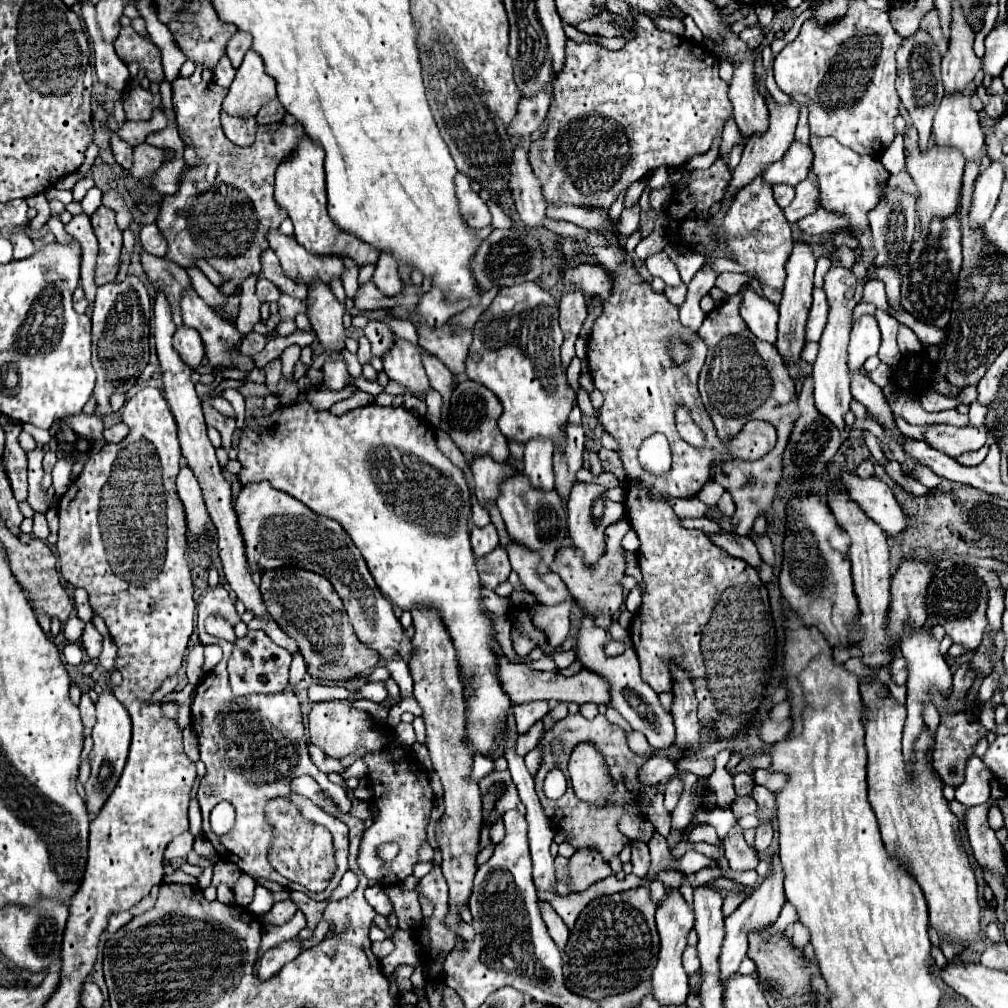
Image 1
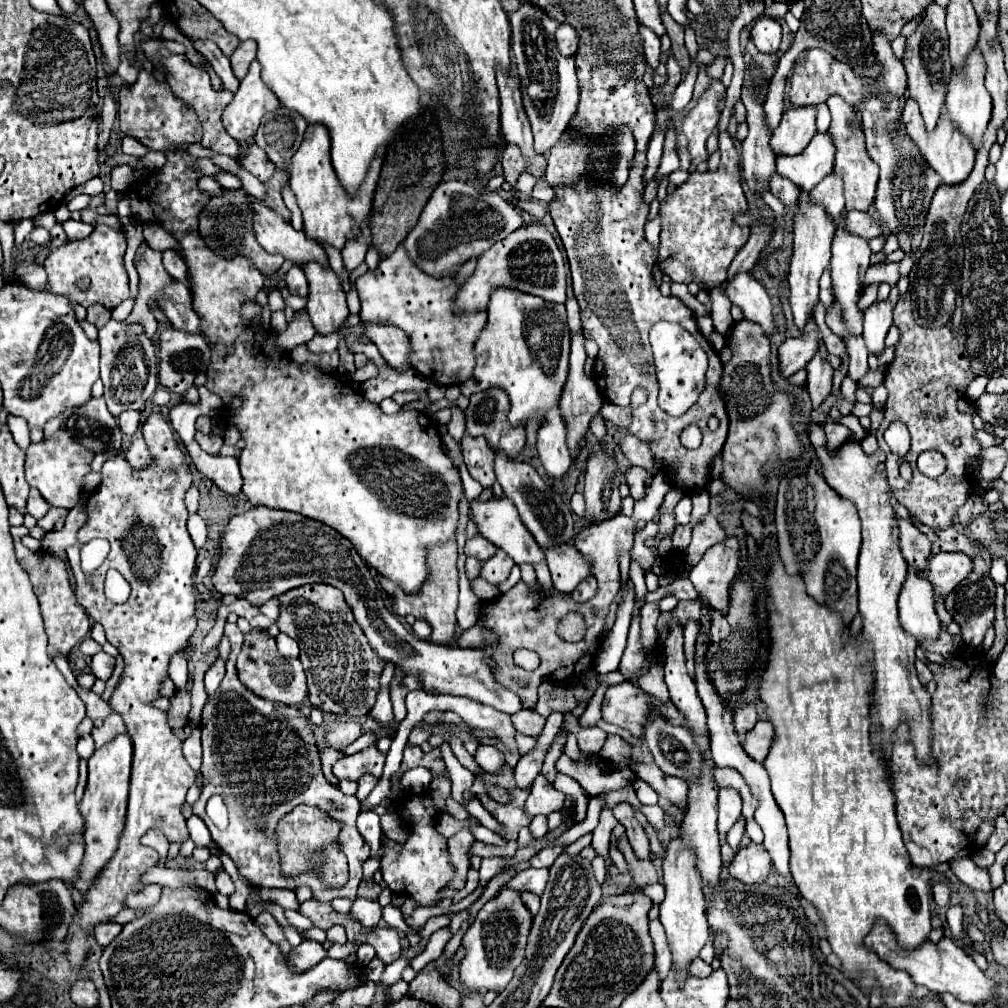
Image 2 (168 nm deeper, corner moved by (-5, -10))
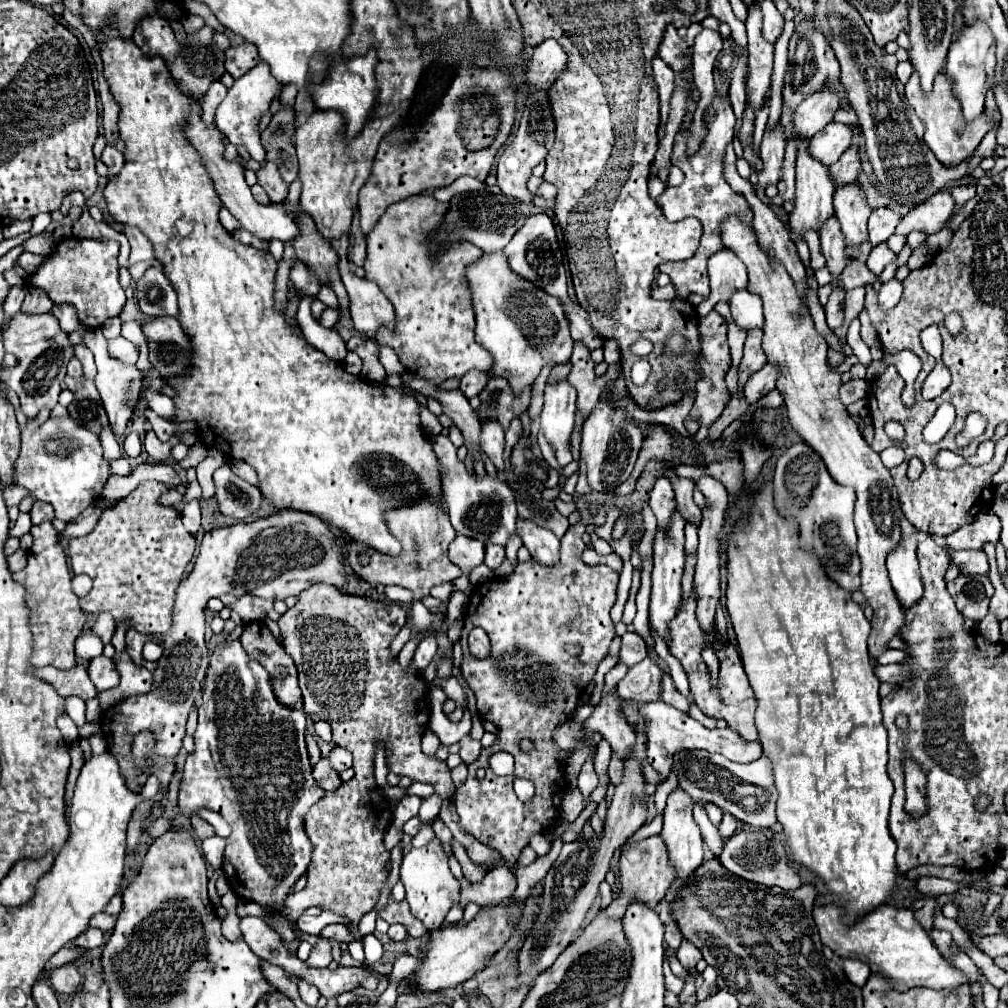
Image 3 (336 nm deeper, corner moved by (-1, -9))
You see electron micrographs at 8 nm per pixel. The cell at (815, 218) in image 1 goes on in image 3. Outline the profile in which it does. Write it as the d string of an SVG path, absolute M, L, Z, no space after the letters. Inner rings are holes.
M887 207L873 209L869 215L869 241L871 245L879 245L887 241L889 235L893 235L895 225L901 221L901 215L893 213Z

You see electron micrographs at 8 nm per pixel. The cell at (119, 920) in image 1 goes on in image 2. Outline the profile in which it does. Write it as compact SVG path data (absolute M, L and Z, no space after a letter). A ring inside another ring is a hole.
M111 922L99 924L99 928L95 928L93 936L95 936L95 940L97 940L99 946L107 946L121 932L121 928L123 928L121 924L111 924Z

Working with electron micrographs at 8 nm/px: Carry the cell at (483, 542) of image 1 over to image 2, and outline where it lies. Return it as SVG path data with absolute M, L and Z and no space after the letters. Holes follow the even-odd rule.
M475 536L475 538L469 538L467 544L465 544L465 556L471 556L471 558L477 558L481 562L489 560L491 556L495 556L497 548L493 544L489 544L483 536Z

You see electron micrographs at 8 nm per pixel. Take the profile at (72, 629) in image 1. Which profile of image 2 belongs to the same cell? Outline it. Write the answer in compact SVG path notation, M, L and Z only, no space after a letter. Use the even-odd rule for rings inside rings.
M85 638L85 640L81 642L79 650L81 650L81 654L83 654L85 658L91 658L91 656L95 656L97 652L101 652L101 646L99 646L93 638Z

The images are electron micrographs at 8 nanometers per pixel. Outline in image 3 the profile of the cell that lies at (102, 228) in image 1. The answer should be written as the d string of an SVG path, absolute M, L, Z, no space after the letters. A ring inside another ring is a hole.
M65 237L57 243L55 251L45 259L45 263L29 277L29 285L43 287L53 303L73 303L77 315L87 329L97 329L105 319L115 317L125 307L125 291L117 277L117 241L95 241ZM79 287L79 291L75 291Z

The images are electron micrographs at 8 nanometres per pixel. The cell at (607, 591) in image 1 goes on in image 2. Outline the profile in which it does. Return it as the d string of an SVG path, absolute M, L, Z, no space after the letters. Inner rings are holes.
M559 544L559 548L551 548L551 552L545 552L545 562L551 570L553 586L567 594L591 574L587 560L577 552L577 548L569 544Z

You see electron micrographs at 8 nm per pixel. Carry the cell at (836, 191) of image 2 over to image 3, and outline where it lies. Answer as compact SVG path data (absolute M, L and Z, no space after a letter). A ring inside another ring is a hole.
M847 149L839 161L835 161L831 167L829 167L829 175L835 183L835 187L841 187L841 185L847 185L847 183L853 183L857 177L859 177L859 165L861 157L855 159L855 151Z

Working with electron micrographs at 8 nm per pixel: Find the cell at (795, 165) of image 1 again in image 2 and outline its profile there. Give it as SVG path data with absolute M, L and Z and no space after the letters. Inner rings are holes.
M817 132L809 146L795 156L777 156L777 172L801 190L811 190L819 180L831 174L835 162L835 146L831 144L831 134Z

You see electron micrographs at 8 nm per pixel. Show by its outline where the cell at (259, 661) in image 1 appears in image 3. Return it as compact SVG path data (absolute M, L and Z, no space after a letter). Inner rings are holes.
M263 621L247 623L245 631L241 633L241 643L245 653L267 669L273 693L279 703L291 707L301 701L301 689L297 685L297 667L293 659L285 653L285 649L273 639L271 631Z

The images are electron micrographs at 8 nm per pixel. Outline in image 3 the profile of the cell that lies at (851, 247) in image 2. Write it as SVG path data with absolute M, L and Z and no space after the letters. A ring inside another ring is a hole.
M859 183L839 187L839 191L835 191L833 203L835 203L835 217L841 223L845 245L853 247L867 241L867 215L871 213L871 209L865 203L865 195Z

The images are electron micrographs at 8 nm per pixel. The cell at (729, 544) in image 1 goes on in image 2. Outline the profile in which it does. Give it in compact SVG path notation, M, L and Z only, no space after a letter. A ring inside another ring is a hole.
M707 514L701 522L697 522L693 526L693 540L689 544L689 548L685 550L685 560L691 566L697 566L701 556L705 554L707 548L711 548L713 544L725 540L725 532L723 528L717 524L713 514Z

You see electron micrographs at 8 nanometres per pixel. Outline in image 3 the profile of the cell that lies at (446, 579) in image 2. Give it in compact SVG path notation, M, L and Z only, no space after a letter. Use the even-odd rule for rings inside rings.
M423 499L423 501L419 501L419 503L411 505L411 507L393 509L391 513L387 513L387 523L389 523L391 533L403 545L403 555L399 555L399 559L379 555L377 551L371 551L365 545L359 545L359 543L347 539L347 543L349 543L349 547L347 547L347 563L371 587L377 587L379 583L383 583L383 585L399 585L399 587L409 589L413 593L415 601L423 601L423 597L427 597L435 585L453 581L453 579L457 579L461 575L461 569L455 563L451 563L449 557L447 557L447 547L455 539L457 533L455 533L453 525L449 523L447 513L439 511L433 505L431 499ZM361 553L369 555L367 565L359 563Z

